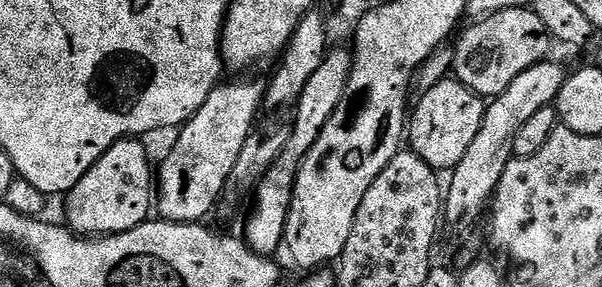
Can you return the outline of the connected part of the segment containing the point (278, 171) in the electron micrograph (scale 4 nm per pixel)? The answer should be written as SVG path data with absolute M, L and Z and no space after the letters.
M333 46L326 52L319 70L311 74L292 115L293 129L291 138L287 138L287 146L283 146L279 158L275 158L275 162L261 175L261 179L255 185L257 201L253 204L253 213L250 214L243 233L245 243L253 252L273 254L277 247L282 247L287 214L293 201L293 187L297 181L297 169L301 159L311 150L311 146L315 146L323 126L327 126L327 118L335 114L335 106L339 106L339 98L343 98L343 90L347 90L352 69L353 58L350 49Z

